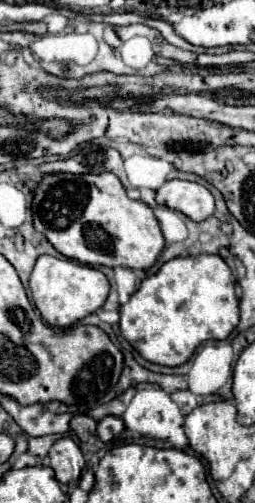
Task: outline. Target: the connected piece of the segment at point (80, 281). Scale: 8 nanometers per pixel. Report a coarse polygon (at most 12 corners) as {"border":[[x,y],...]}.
{"border":[[41,255],[29,277],[51,327],[69,327],[105,303],[95,267]]}

